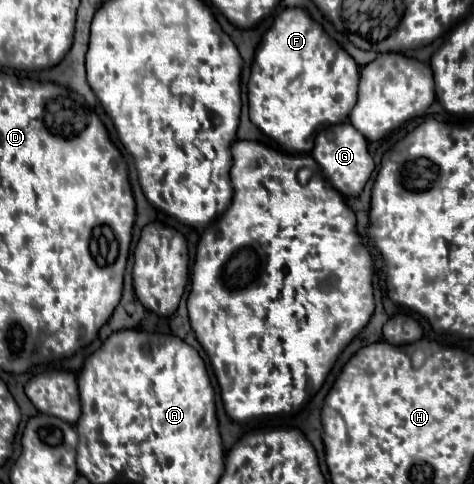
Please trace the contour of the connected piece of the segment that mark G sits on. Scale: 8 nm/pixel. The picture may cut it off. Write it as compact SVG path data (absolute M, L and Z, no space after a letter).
M338 123L338 125L330 125L324 127L318 135L316 135L316 145L312 151L312 157L318 161L318 165L322 167L326 179L344 195L344 197L358 197L366 185L366 181L370 179L372 171L374 171L374 161L368 153L368 141L364 139L364 135L360 135L360 131L356 131L350 123Z

